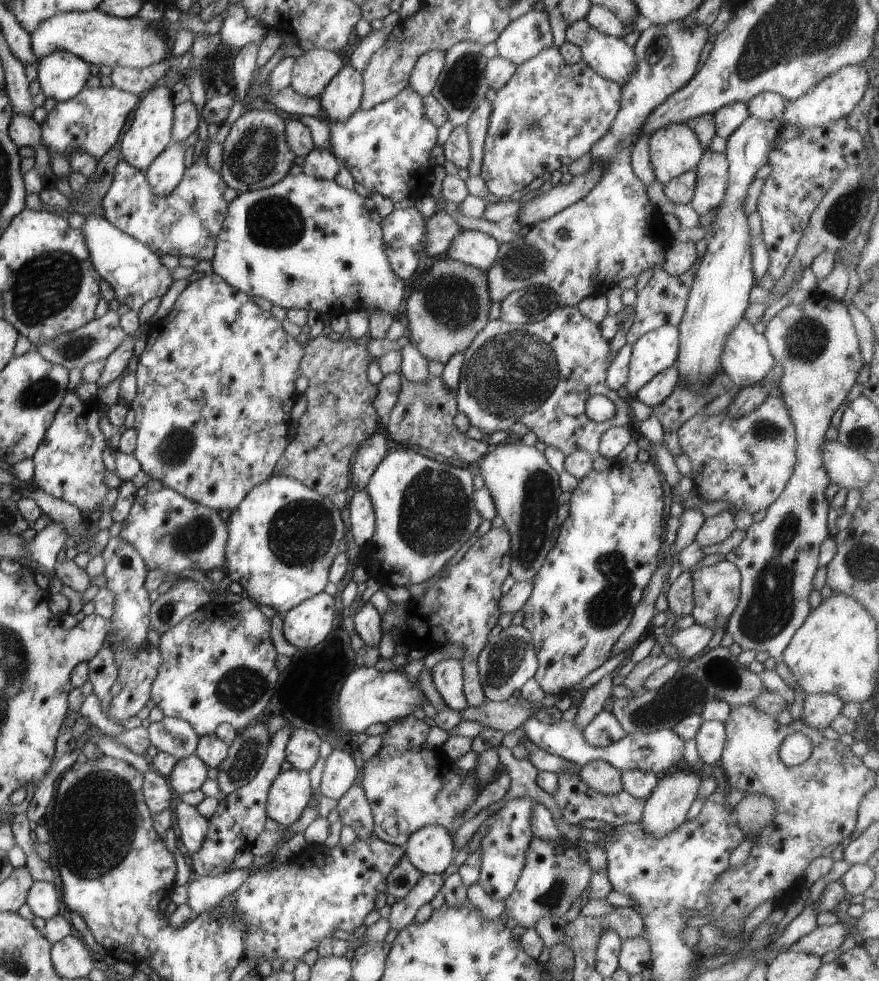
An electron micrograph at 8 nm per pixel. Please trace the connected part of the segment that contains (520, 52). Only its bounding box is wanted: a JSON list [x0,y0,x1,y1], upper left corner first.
[495,11,554,65]

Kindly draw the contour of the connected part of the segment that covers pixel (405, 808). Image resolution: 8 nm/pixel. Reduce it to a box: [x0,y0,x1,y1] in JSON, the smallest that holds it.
[360,716,500,847]

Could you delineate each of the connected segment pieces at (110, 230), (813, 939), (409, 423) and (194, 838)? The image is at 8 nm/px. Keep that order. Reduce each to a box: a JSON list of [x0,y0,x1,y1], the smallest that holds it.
[[80,213,174,313],[784,922,850,957],[385,373,491,466],[175,801,209,855]]

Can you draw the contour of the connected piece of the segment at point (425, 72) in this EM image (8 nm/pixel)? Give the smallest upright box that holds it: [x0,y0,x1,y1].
[409,50,444,96]

